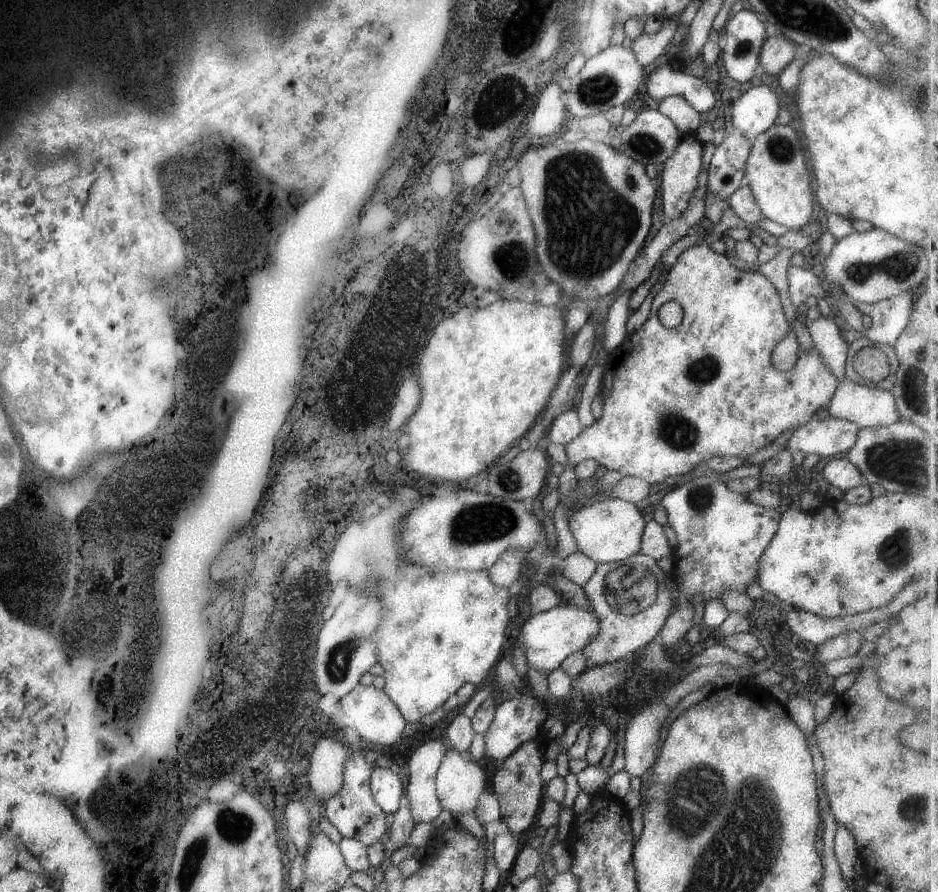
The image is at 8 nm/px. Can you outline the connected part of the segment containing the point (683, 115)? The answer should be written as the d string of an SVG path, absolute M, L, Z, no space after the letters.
M671 95L661 99L657 109L663 116L671 119L675 128L682 135L695 135L700 125L699 113L691 108L691 105L680 96Z

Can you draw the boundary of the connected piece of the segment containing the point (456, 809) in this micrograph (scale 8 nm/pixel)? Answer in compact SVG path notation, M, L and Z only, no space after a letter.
M453 748L444 754L439 768L434 776L435 794L439 799L442 810L449 811L453 816L465 814L480 807L482 810L481 820L486 824L499 818L498 799L495 794L488 790L485 783L485 772L473 758L465 760L460 751Z

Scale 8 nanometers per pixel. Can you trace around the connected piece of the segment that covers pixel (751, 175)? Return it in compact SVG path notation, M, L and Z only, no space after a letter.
M773 123L751 140L744 164L743 182L750 188L764 218L799 230L813 210L813 194L807 173L807 150L797 132L789 125Z

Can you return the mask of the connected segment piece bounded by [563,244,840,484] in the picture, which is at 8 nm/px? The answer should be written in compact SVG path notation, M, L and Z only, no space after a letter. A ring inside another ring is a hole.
M705 244L693 245L681 252L677 256L675 264L671 266L668 276L669 278L664 282L663 288L651 300L649 313L641 327L627 334L623 342L607 354L604 364L605 375L599 391L599 394L603 396L602 414L598 419L595 419L591 426L583 426L582 431L563 447L568 464L571 467L574 467L581 460L592 458L599 465L603 465L607 471L617 471L621 476L636 476L651 484L652 482L662 483L667 476L687 474L695 468L703 470L703 462L711 456L749 456L755 450L761 450L763 446L773 442L783 430L792 427L797 428L805 424L814 416L815 410L827 408L836 386L840 383L824 365L824 362L820 362L820 356L815 347L809 350L799 349L793 368L787 372L777 372L771 368L771 364L769 364L771 348L787 334L788 322L784 316L780 296L777 294L774 284L765 276L760 273L737 269L729 263L725 254L720 255L711 251ZM667 300L677 302L683 308L683 320L673 330L665 330L657 320L657 308Z

